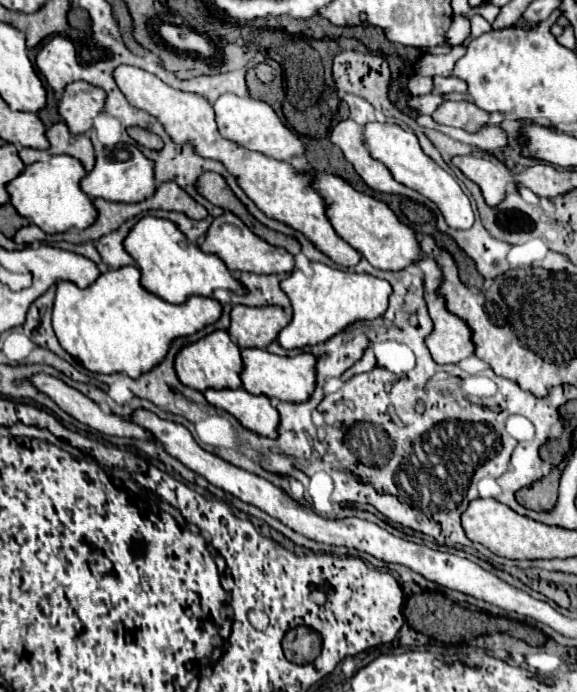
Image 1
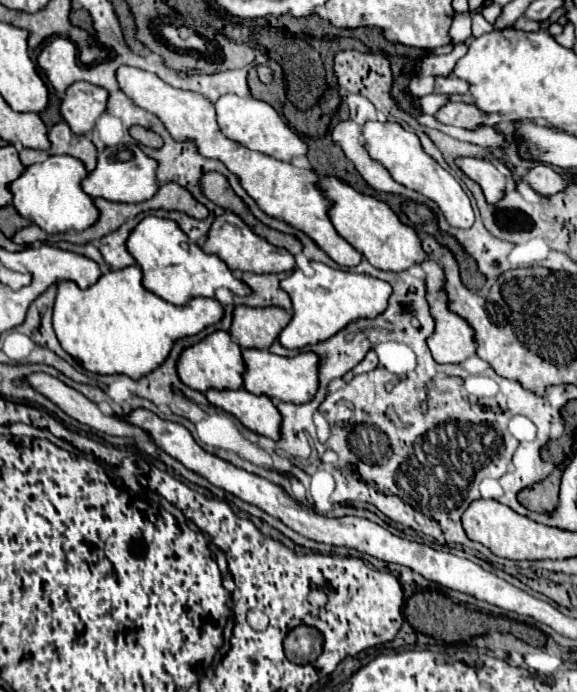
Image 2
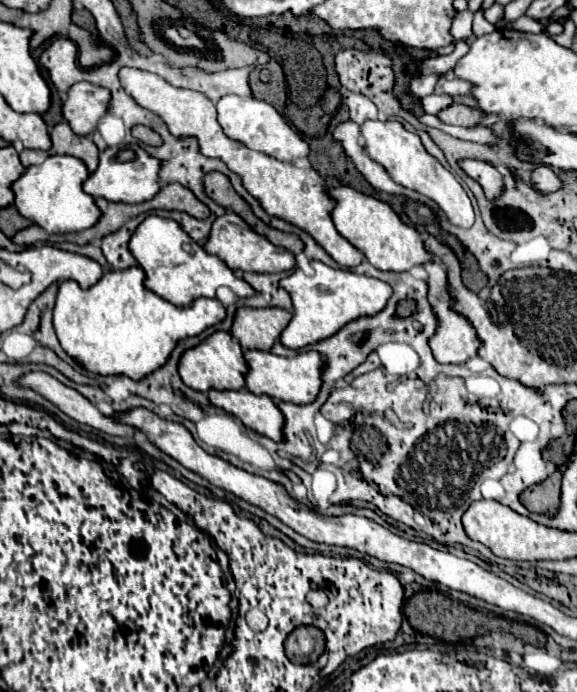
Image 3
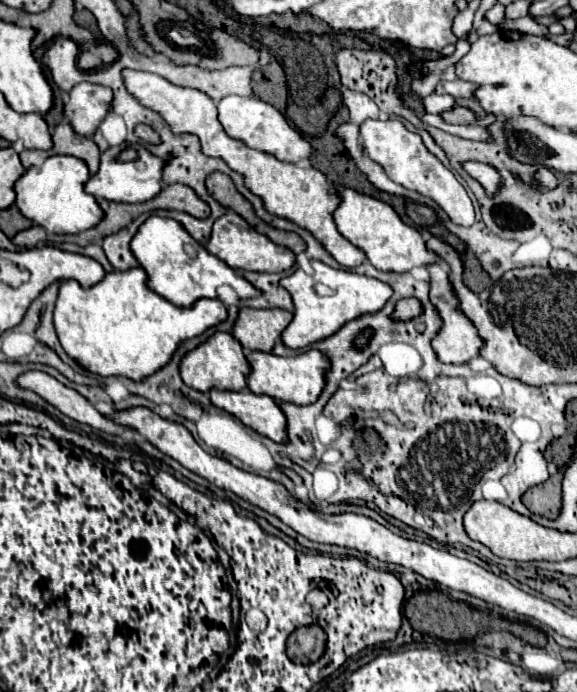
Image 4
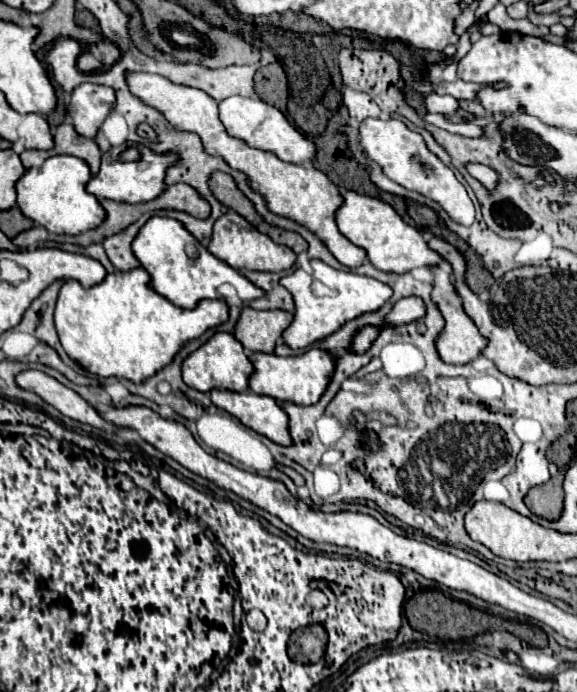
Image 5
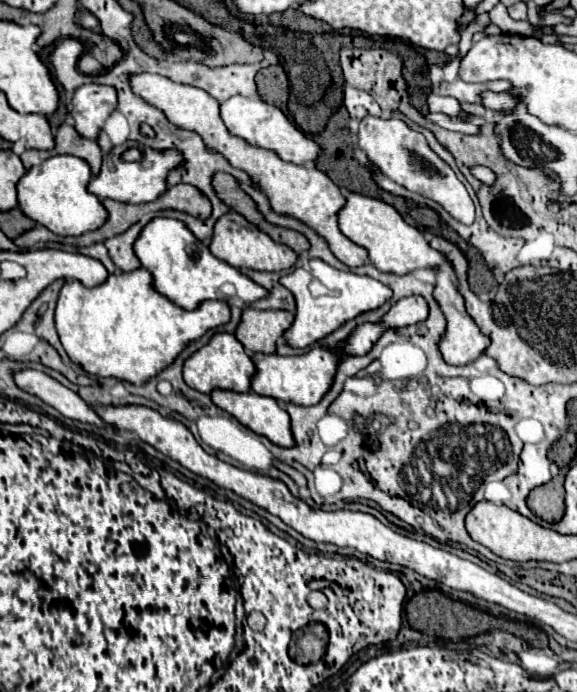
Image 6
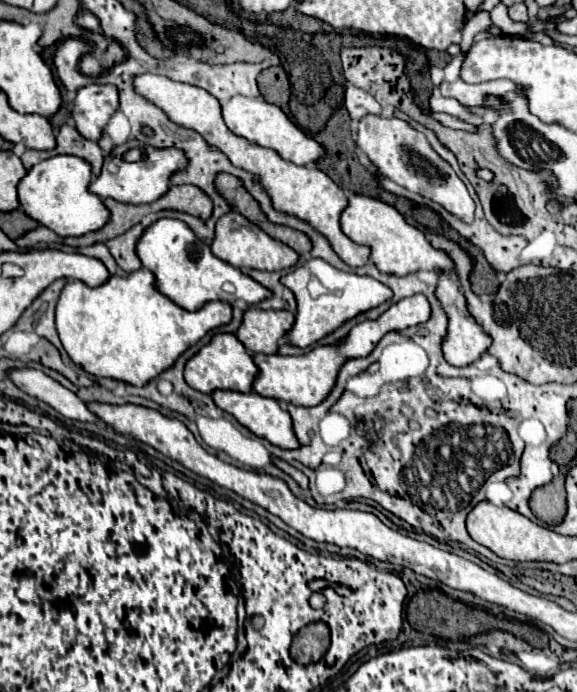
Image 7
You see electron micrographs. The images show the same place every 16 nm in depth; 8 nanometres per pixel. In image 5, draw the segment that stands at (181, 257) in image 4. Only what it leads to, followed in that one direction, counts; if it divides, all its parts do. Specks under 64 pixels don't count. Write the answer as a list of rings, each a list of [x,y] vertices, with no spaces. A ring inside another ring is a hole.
[[[160,216],[150,218],[142,226],[140,236],[136,236],[132,250],[136,252],[136,258],[140,260],[142,268],[150,272],[152,288],[180,308],[192,310],[202,300],[220,300],[222,296],[218,294],[218,288],[222,284],[232,284],[238,292],[238,298],[244,302],[252,302],[266,294],[260,286],[250,282],[244,274],[240,274],[238,270],[234,270],[232,266],[228,266],[226,262],[210,254],[208,248],[202,242],[198,242],[184,228],[182,222],[172,218],[160,218]]]

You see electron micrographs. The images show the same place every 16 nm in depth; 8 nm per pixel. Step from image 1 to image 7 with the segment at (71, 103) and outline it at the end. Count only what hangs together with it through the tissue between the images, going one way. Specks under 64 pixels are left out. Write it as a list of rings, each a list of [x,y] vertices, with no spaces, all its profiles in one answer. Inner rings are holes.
[[[90,84],[80,88],[72,106],[72,118],[78,132],[88,140],[98,142],[118,106],[118,88],[112,84]]]

